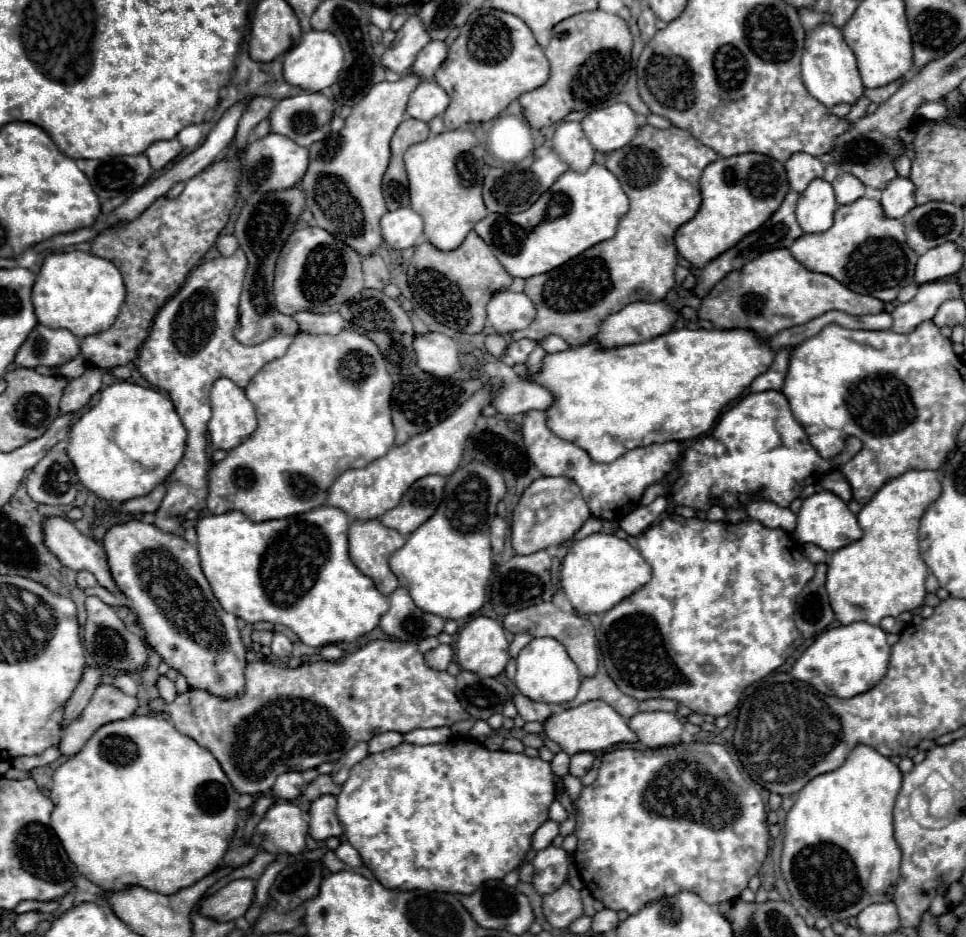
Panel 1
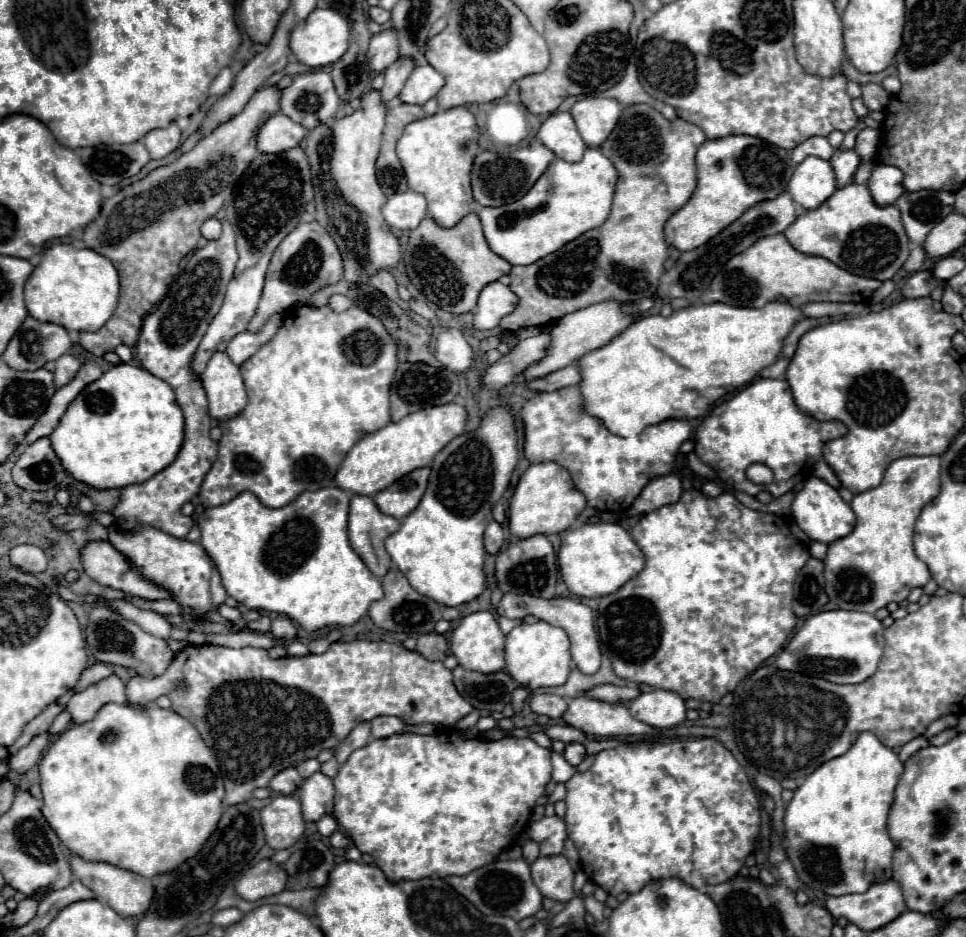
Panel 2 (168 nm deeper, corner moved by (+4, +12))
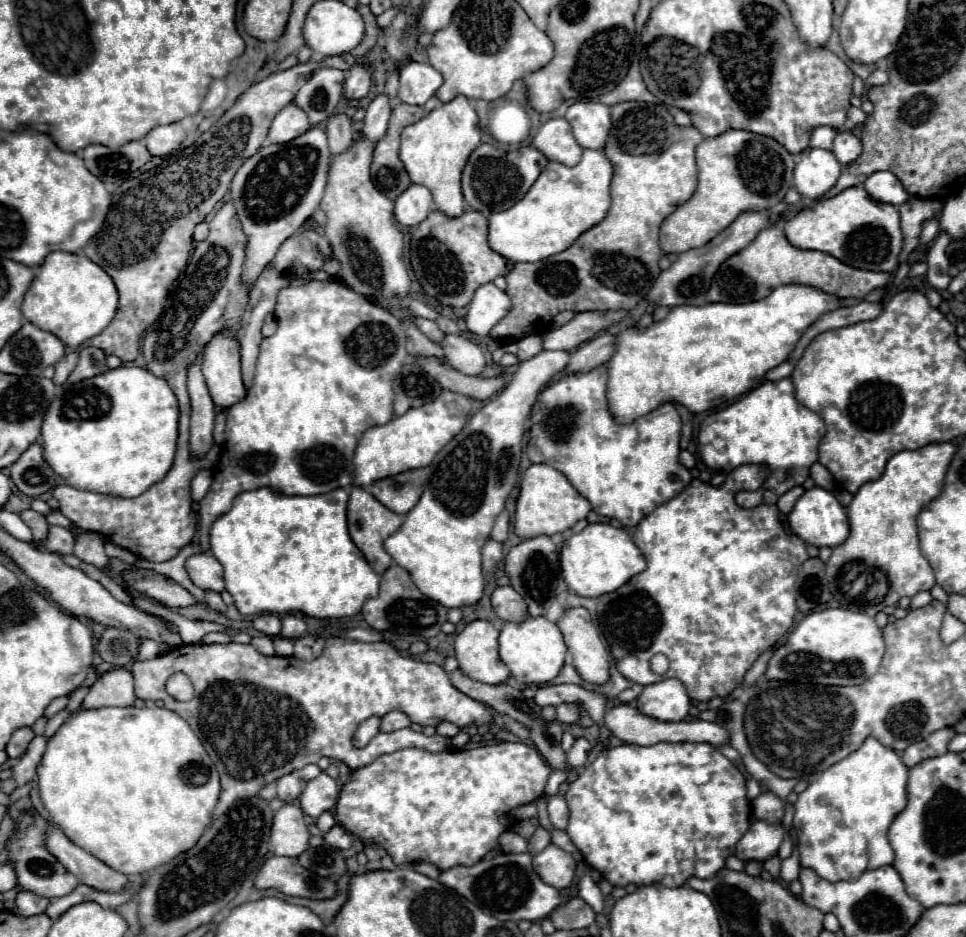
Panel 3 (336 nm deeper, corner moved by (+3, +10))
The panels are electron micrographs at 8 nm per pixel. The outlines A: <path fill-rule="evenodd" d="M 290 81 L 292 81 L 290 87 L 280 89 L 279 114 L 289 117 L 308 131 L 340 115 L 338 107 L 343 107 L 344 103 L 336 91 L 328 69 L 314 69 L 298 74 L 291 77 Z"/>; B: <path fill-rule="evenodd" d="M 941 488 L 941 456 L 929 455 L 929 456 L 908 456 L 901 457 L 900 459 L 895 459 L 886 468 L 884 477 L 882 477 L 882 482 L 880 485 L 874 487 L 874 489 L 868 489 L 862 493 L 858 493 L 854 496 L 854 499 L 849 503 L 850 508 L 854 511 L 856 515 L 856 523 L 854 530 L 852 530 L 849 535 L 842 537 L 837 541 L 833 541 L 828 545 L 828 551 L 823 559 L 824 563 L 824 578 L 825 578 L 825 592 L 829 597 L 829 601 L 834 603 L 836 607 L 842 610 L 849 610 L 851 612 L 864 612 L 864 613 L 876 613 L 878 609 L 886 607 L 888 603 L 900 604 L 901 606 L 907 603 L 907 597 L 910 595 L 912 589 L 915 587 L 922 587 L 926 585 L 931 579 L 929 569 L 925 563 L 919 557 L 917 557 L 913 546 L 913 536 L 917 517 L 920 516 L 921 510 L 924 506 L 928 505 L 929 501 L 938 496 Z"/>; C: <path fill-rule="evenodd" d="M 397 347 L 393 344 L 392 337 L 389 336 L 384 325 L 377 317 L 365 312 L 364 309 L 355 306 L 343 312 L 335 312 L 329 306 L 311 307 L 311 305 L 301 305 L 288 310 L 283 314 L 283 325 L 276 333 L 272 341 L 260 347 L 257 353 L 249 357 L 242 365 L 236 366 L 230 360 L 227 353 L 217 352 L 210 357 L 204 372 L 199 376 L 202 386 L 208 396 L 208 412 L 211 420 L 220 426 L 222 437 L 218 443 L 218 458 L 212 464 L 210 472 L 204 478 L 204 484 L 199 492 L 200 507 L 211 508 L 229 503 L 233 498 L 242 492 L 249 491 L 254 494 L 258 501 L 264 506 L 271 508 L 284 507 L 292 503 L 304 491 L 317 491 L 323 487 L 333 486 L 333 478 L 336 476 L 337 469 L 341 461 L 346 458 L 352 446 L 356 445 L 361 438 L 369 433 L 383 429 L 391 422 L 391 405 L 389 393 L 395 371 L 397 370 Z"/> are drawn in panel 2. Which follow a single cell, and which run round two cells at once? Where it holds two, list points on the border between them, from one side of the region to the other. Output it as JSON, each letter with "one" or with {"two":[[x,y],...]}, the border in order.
{"A":"one","B":"one","C":{"two":[[239,366],[247,402],[245,407],[236,416],[223,420],[218,424]]}}

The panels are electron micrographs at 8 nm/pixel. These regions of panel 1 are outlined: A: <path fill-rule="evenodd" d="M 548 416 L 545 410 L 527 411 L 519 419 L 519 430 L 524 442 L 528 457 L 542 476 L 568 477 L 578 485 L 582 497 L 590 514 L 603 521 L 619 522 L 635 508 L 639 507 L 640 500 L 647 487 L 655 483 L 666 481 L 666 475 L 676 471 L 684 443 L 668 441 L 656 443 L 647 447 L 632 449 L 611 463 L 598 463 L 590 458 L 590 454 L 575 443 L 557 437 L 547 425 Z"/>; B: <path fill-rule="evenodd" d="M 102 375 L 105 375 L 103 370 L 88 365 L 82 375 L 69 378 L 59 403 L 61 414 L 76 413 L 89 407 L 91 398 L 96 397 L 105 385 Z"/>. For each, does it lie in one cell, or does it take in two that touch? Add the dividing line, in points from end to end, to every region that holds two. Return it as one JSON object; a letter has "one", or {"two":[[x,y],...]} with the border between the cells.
{"A":"one","B":"one"}

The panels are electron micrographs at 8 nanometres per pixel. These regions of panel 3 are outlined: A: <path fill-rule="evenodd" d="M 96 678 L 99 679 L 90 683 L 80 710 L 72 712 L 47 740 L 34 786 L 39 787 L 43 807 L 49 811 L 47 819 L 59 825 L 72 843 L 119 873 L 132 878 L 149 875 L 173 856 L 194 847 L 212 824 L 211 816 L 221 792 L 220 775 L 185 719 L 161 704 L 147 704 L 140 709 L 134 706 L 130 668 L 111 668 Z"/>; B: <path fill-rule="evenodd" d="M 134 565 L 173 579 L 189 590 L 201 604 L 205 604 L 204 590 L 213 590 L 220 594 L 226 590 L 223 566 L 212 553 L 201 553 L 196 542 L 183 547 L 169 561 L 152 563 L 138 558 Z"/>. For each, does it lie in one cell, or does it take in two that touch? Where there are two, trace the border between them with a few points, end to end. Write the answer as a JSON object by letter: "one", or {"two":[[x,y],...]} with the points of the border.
{"A":{"two":[[133,706],[107,706],[81,708]]},"B":{"two":[[199,552],[194,552],[184,562],[184,568],[190,580],[203,590]]}}

